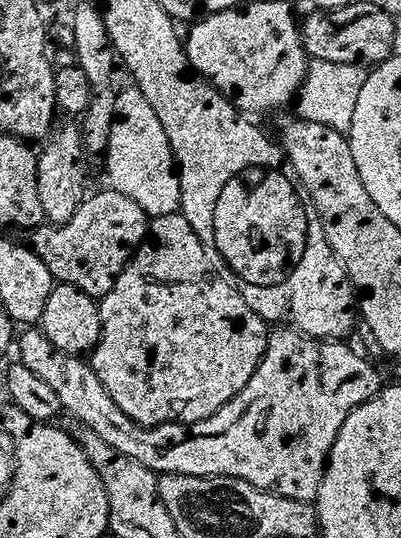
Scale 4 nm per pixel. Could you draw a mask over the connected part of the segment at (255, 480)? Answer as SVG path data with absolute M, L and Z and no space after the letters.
M274 328L266 335L266 351L256 372L252 372L252 380L248 380L248 384L244 384L244 388L240 388L240 392L212 416L195 422L142 426L120 412L116 400L108 396L108 388L100 384L100 378L85 357L60 352L60 348L56 348L56 344L52 344L41 329L23 330L26 331L23 334L21 331L16 338L17 361L53 388L67 415L70 413L83 422L81 425L85 429L96 432L96 436L100 436L104 444L116 448L116 452L124 452L124 456L136 460L136 464L144 464L144 468L153 470L157 475L187 474L199 478L217 474L224 478L239 478L248 480L248 484L261 490L271 490L273 494L301 502L315 501L330 449L345 417L384 386L377 368L356 351L349 350L345 341L309 338L293 328Z

